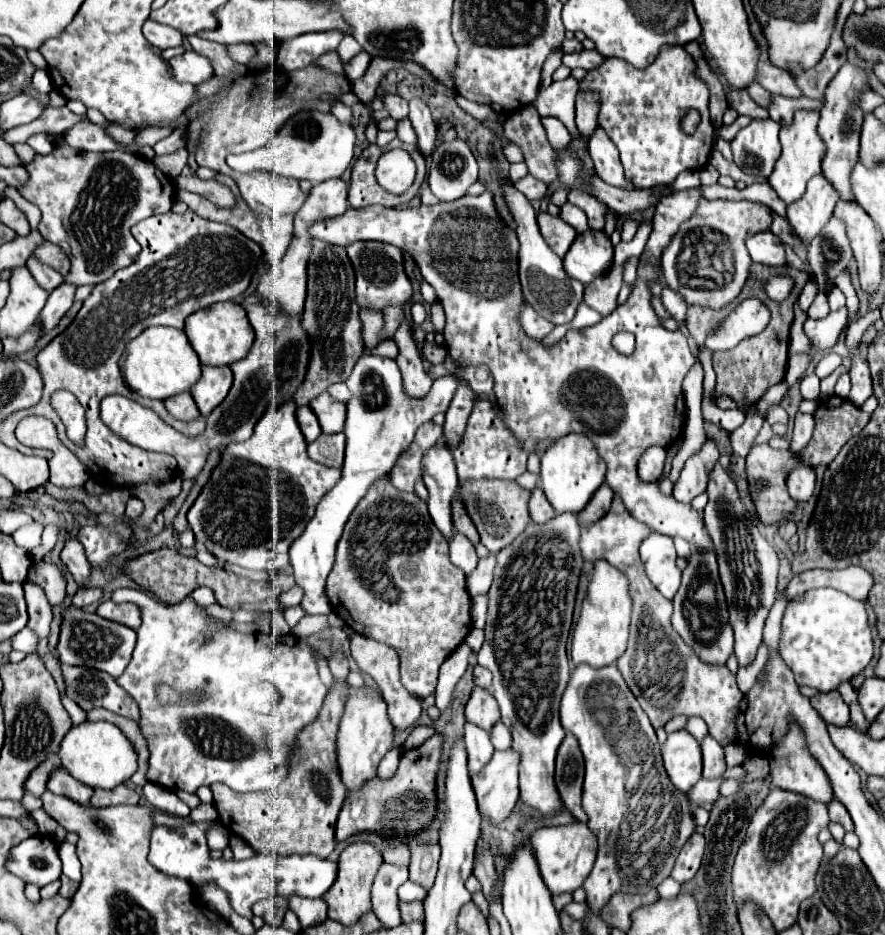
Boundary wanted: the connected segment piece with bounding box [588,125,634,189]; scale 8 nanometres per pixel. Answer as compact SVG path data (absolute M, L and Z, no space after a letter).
M600 125L592 133L588 149L590 149L590 157L592 157L594 167L596 167L596 175L604 183L634 189L634 185L624 179L624 169L620 165L616 145L610 141L610 137L604 133L604 129L600 129Z

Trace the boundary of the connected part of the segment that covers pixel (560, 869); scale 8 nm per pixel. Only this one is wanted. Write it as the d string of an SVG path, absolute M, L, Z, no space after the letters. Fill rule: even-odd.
M574 821L568 825L554 825L542 827L532 833L532 849L538 859L538 867L542 873L544 883L548 885L550 893L572 893L582 887L584 877L588 877L594 859L596 859L596 835L590 833L586 823Z

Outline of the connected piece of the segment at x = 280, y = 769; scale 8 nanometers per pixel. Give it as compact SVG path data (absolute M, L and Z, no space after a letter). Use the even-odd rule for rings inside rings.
M116 589L112 601L130 601L142 607L142 625L138 629L132 663L128 663L128 669L114 679L140 709L138 725L150 751L146 781L162 785L170 791L182 789L188 793L196 793L198 787L212 785L216 781L226 783L230 789L240 793L264 791L280 785L288 773L286 757L298 731L318 717L326 697L326 685L322 685L316 658L310 653L306 639L298 639L294 635L276 635L274 639L274 635L266 633L246 635L234 629L224 629L224 623L220 619L212 619L190 595L176 605L166 605L136 589ZM176 669L202 669L202 673L176 679ZM272 684L282 693L282 701L277 706L273 706ZM158 685L170 685L182 693L182 703L162 705L156 693ZM188 695L198 695L198 699L188 701Z

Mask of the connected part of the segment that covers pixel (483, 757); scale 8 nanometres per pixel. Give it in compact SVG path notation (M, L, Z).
M468 721L464 725L466 725L464 741L466 741L466 749L468 749L468 771L478 773L490 761L494 747L484 729L480 729L478 725L472 725Z

